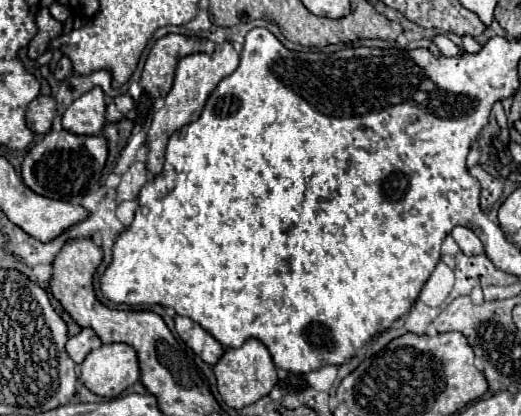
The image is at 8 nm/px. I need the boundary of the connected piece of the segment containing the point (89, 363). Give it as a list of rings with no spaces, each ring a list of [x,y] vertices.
[[[125,343],[101,345],[81,363],[81,383],[99,397],[117,397],[139,381],[135,349]]]

